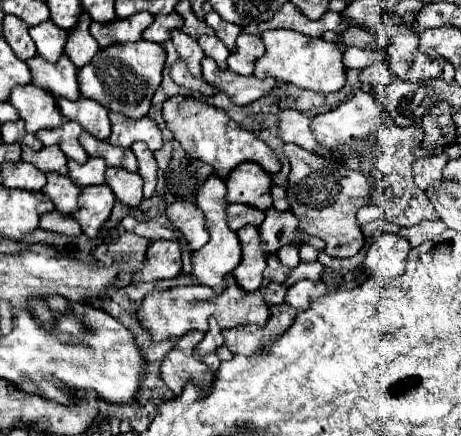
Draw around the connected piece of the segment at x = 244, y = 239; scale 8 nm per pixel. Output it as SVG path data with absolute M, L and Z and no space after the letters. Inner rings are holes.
M247 225L237 231L237 237L241 241L241 263L233 271L233 277L237 285L245 293L253 293L261 287L263 281L263 269L265 269L265 253L261 253L261 241L259 231L253 225Z

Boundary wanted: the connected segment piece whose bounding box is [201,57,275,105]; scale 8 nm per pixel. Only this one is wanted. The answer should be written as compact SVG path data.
M209 57L201 61L203 65L203 79L213 85L215 89L227 93L227 97L235 105L249 105L257 99L261 99L265 93L269 93L275 87L273 79L257 79L257 77L243 77L233 71L221 71L217 69L217 63Z

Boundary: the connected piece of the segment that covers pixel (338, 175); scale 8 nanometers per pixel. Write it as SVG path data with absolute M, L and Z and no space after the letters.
M283 145L289 159L291 173L285 187L285 197L289 201L289 211L301 221L299 229L307 235L321 237L327 243L327 253L331 257L353 257L363 247L363 233L357 225L357 209L369 203L373 185L371 181L335 159L323 159L307 153L297 145Z

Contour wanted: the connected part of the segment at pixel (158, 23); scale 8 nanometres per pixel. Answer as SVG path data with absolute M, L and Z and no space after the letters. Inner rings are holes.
M175 11L169 15L157 15L153 25L149 29L145 29L143 39L153 41L153 43L163 43L163 41L171 39L171 31L181 29L181 25L183 25L183 17L179 17Z

